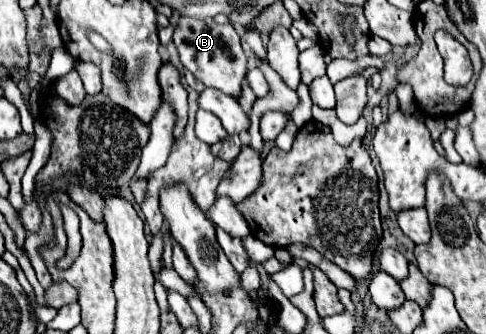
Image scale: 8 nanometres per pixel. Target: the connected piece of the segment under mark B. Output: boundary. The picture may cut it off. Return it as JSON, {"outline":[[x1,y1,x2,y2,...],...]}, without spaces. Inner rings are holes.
{"outline":[[181,17,173,33,173,43,179,51,183,67,191,71,195,79,199,79,205,87,215,87,235,99,241,97,241,85,247,77,247,57,241,47,241,37,231,23,219,25,213,17,207,19]]}

